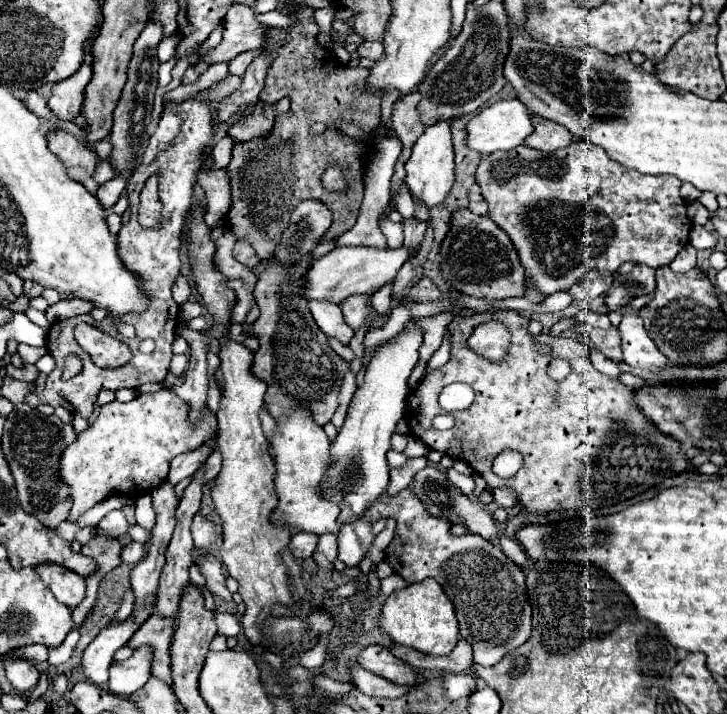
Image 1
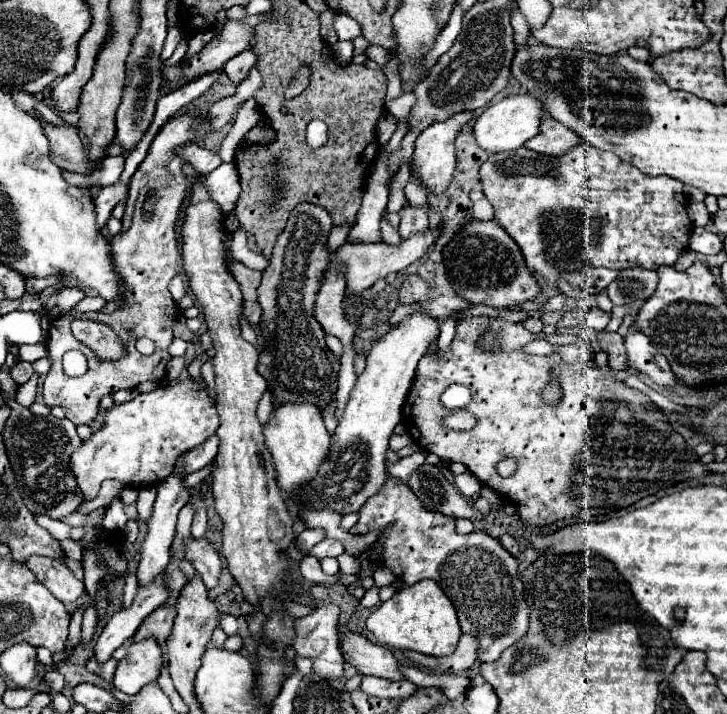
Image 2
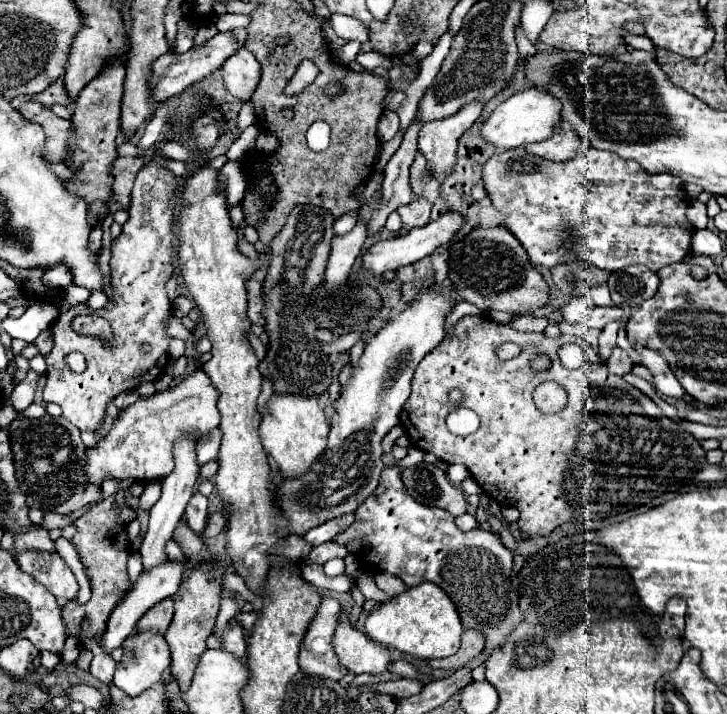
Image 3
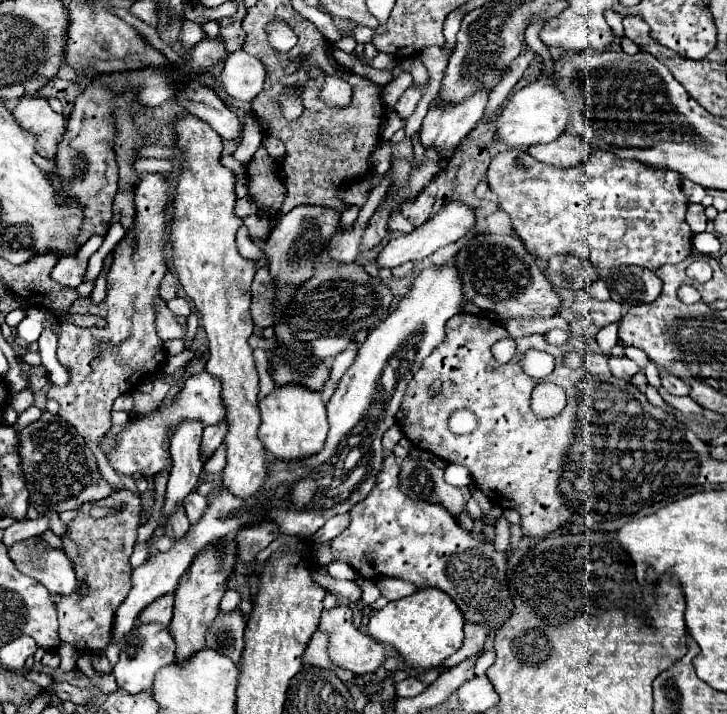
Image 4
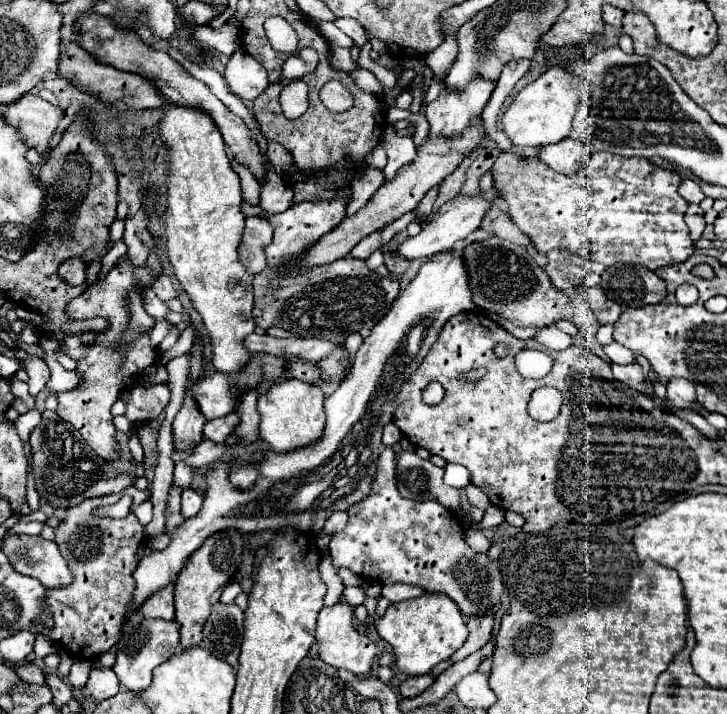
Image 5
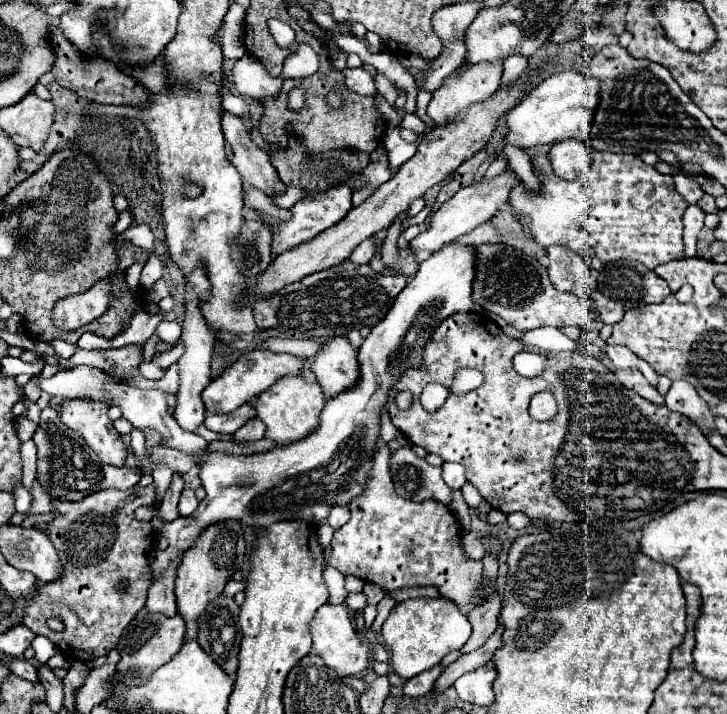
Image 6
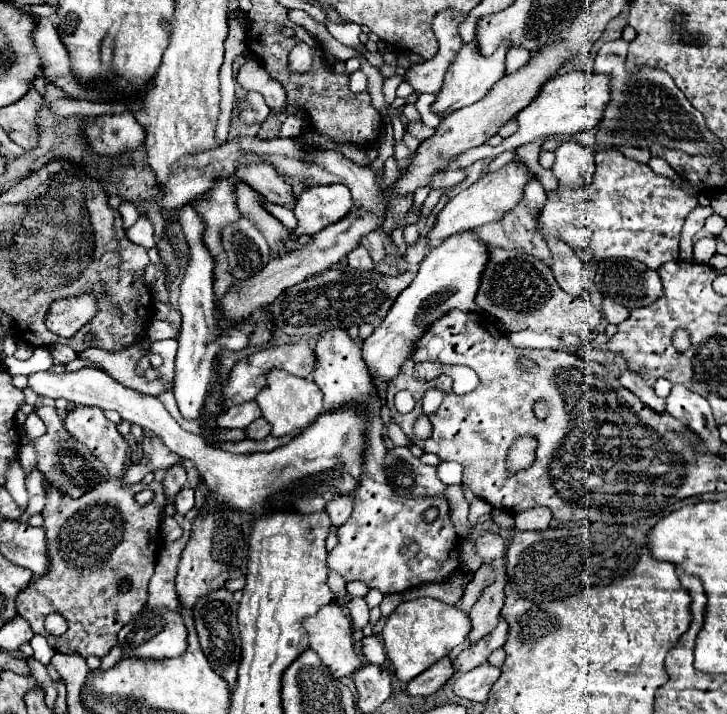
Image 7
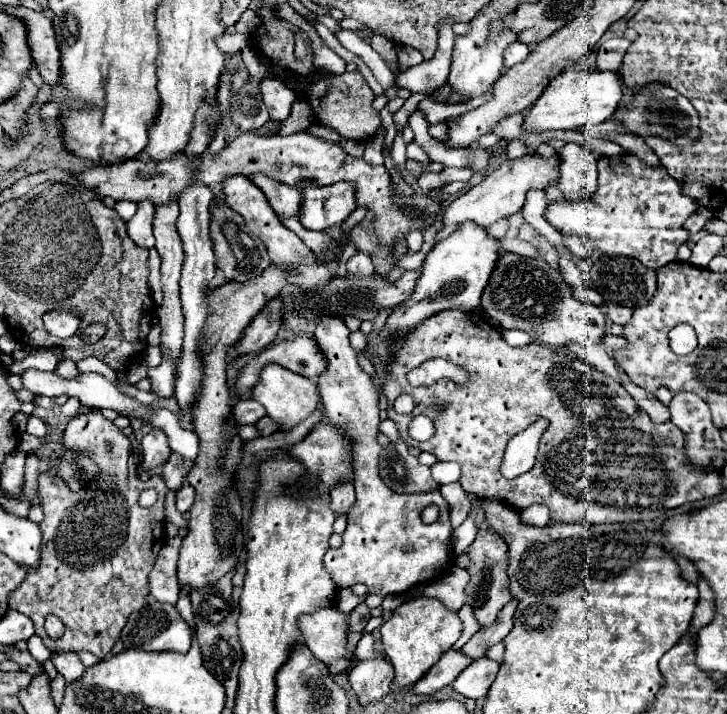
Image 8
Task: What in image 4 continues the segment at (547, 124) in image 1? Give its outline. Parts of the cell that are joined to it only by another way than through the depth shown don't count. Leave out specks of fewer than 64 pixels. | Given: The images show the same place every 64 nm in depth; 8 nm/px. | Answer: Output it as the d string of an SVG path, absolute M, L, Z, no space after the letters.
M564 132L558 140L554 140L550 144L530 146L528 154L550 166L570 168L570 166L580 164L580 160L584 160L588 156L588 142L576 134Z

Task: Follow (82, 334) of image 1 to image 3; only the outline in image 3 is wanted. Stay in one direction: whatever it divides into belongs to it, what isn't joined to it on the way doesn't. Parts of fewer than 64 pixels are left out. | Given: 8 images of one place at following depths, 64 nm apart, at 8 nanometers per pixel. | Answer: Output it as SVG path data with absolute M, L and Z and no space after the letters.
M94 314L88 316L76 316L72 320L72 326L76 332L80 334L90 334L90 336L104 336L108 340L108 336L112 336L110 324L104 318L98 318Z

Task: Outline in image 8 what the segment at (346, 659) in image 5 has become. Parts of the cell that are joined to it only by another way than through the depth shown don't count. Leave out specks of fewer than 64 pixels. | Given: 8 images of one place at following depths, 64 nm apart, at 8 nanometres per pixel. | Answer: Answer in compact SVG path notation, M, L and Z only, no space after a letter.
M320 608L312 614L304 614L298 620L298 628L302 632L304 644L316 654L318 660L328 664L328 670L334 674L344 672L346 666L354 664L346 660L346 618L336 608Z

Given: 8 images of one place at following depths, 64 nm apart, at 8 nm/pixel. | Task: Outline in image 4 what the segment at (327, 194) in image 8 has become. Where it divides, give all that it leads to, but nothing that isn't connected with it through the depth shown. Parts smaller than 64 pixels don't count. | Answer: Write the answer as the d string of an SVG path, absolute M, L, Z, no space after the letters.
M296 206L284 216L276 216L276 226L272 228L270 238L264 242L262 252L268 258L268 270L276 280L278 286L278 304L288 304L290 294L312 276L314 266L320 262L318 254L322 246L332 238L332 234L338 230L340 212L336 208L324 208L324 206Z

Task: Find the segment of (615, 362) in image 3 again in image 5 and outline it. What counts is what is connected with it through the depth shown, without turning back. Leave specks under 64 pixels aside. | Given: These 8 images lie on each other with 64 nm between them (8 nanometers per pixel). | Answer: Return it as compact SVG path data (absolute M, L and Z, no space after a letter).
M612 364L612 372L614 372L614 378L632 386L636 392L640 394L650 394L650 390L646 388L646 376L644 376L644 370L638 366L638 364L628 364L628 366L618 366L618 364Z

